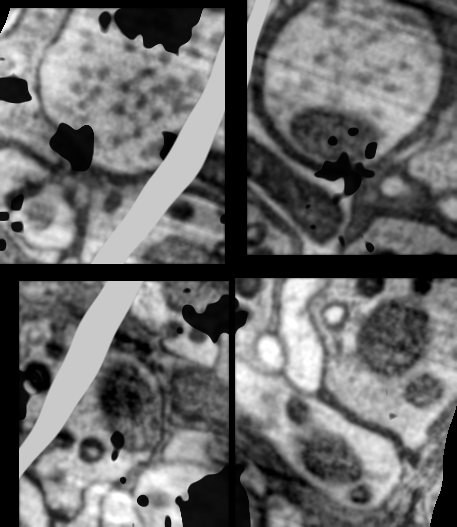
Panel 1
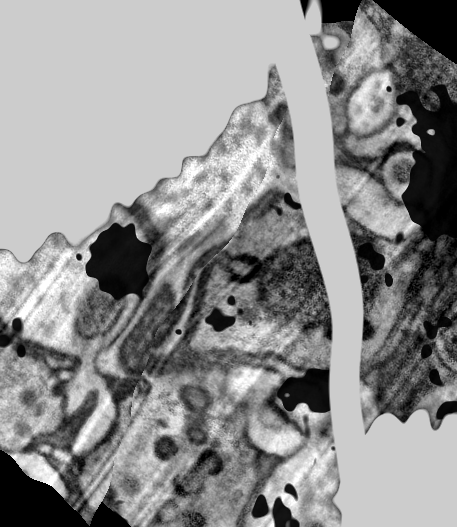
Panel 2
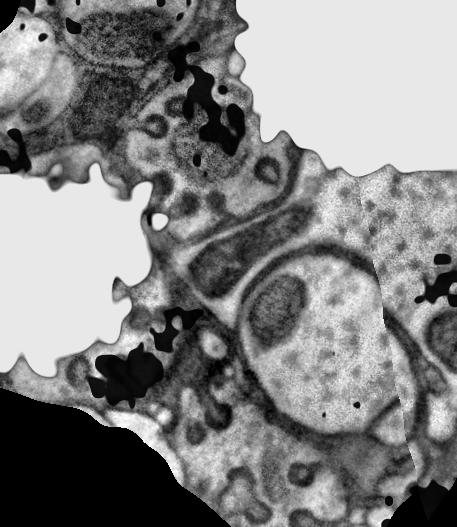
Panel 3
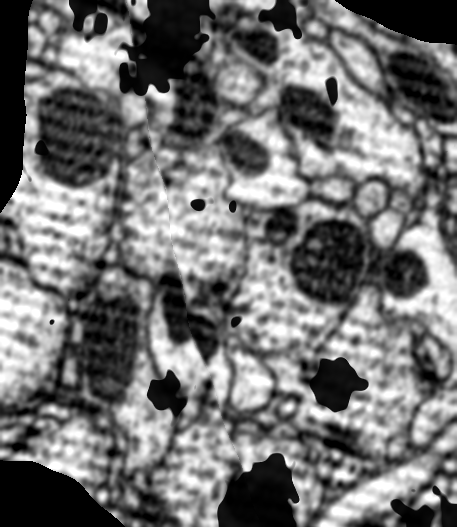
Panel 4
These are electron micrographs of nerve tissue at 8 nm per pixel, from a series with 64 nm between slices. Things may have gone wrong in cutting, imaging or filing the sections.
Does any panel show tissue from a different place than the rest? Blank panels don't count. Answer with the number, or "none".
4

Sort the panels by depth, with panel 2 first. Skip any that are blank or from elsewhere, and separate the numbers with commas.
2, 3, 1

